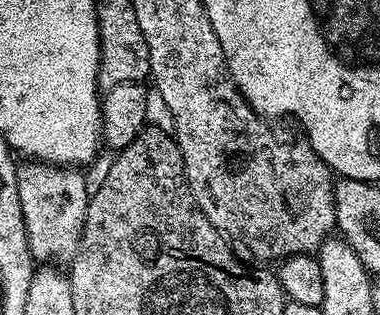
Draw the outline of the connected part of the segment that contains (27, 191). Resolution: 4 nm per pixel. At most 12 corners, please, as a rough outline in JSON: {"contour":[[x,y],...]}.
{"contour":[[25,160],[19,204],[34,263],[72,263],[91,186]]}

